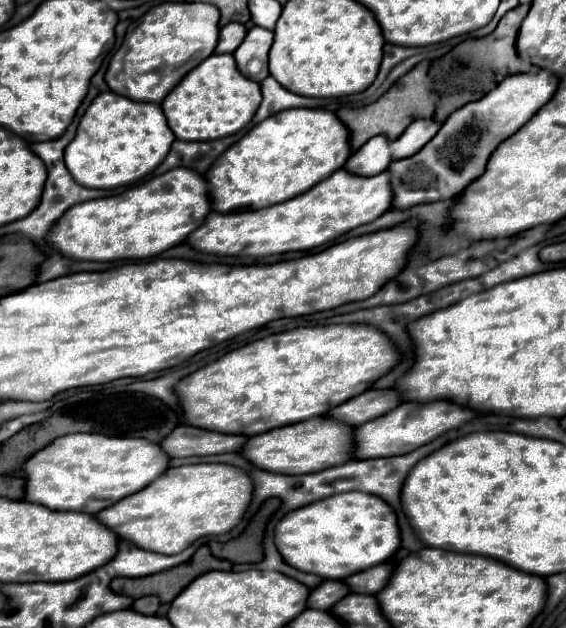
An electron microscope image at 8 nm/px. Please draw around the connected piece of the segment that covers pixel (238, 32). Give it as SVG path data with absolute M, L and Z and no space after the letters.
M241 23L225 25L221 29L221 37L215 47L215 53L233 53L239 47L239 43L245 39L245 35L247 35L245 25L241 25Z

